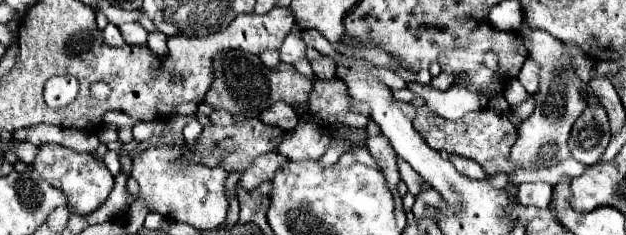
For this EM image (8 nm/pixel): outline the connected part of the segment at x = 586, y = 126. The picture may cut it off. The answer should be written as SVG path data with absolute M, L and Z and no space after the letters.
M590 104L574 122L568 146L572 156L582 164L596 164L610 142L606 110L600 104Z

